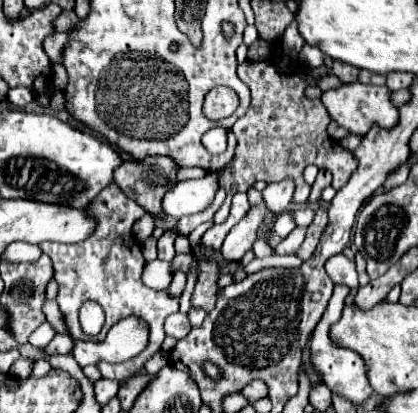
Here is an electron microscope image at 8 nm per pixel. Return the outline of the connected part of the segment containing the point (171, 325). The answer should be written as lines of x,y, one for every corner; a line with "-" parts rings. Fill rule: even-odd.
174,313
164,323
166,335
170,335
174,339
184,339
190,333
190,329
192,329
190,327
190,321
188,321
188,317
184,313

